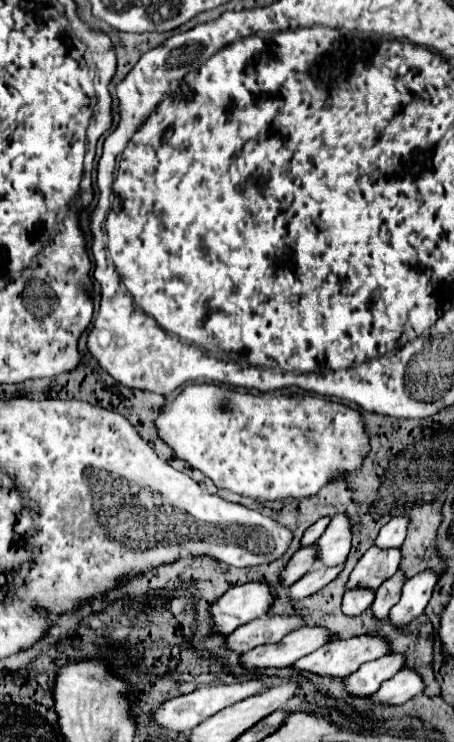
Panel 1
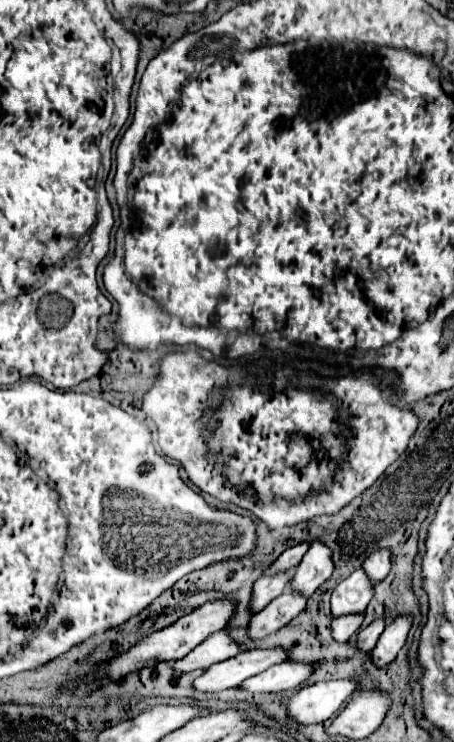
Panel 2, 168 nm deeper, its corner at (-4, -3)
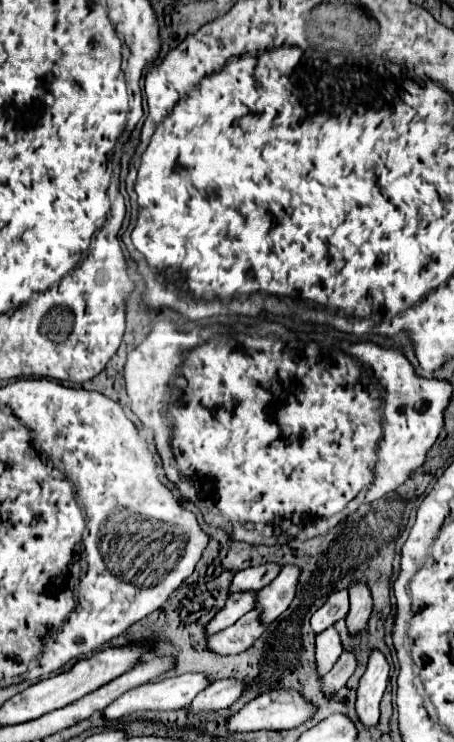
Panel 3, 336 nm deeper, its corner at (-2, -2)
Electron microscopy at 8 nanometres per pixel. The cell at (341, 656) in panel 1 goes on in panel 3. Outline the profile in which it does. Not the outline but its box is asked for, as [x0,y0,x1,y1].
[192,678,248,710]

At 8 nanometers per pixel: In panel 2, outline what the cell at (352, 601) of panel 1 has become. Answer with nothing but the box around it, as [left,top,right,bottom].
[332,615,364,643]

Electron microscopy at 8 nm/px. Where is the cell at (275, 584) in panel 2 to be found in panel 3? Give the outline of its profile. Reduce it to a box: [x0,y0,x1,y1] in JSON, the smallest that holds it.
[206,592,256,634]

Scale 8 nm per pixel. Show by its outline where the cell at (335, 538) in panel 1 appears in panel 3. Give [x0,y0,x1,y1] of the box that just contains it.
[256,564,302,624]

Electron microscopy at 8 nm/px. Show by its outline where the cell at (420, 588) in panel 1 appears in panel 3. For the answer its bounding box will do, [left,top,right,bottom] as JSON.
[356,648,390,726]

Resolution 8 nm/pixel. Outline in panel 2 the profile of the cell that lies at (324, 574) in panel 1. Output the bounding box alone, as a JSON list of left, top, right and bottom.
[248,591,306,639]

